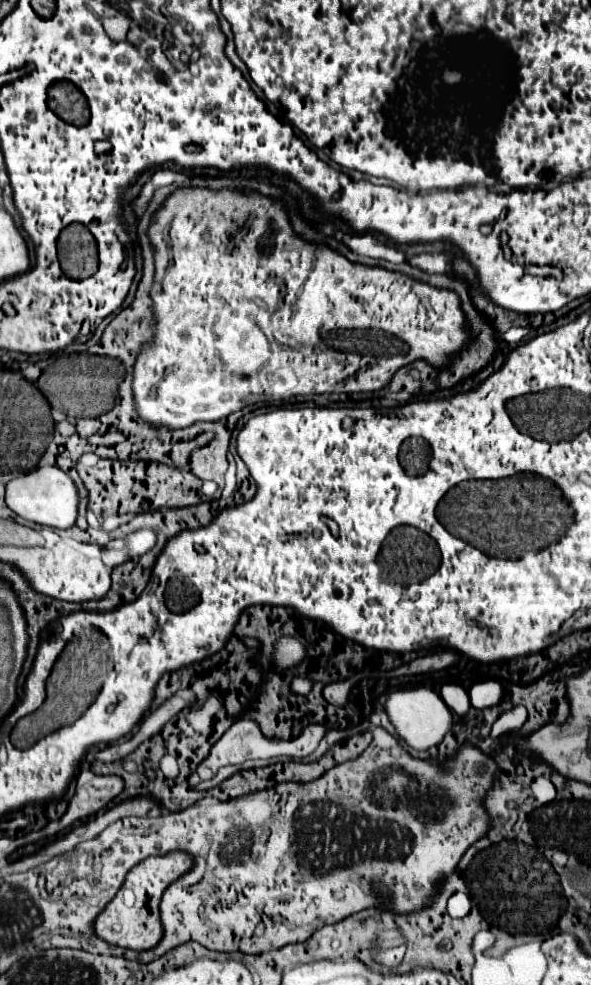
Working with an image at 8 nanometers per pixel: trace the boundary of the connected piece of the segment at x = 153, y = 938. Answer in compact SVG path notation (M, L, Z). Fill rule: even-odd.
M172 852L166 856L150 856L136 864L124 878L122 888L114 900L96 918L94 930L108 944L130 948L130 950L152 950L164 936L164 926L160 920L160 900L164 890L192 868L192 856L184 852Z

